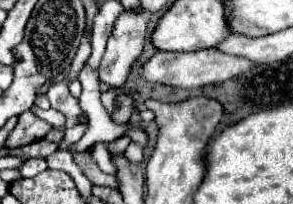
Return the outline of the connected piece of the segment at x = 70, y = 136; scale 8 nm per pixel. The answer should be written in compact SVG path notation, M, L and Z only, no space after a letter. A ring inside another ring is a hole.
M78 124L78 126L74 126L74 128L70 128L70 130L66 130L66 132L64 132L64 140L62 140L62 144L60 144L60 148L66 148L66 146L70 146L70 144L74 144L74 142L78 142L78 140L82 138L82 134L84 134L84 130L86 130L86 124Z

